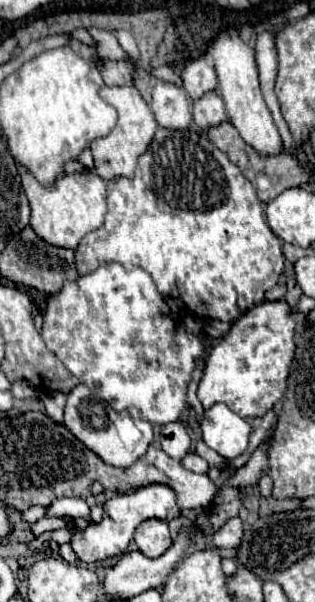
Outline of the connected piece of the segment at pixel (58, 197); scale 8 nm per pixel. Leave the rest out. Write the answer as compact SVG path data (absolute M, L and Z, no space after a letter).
M18 165L18 173L22 177L22 187L26 191L32 215L30 215L30 227L36 231L38 237L42 237L46 243L54 247L70 247L74 249L82 235L98 229L104 223L106 215L106 183L94 173L94 171L82 171L82 173L64 173L58 177L54 187L40 185L34 175Z

